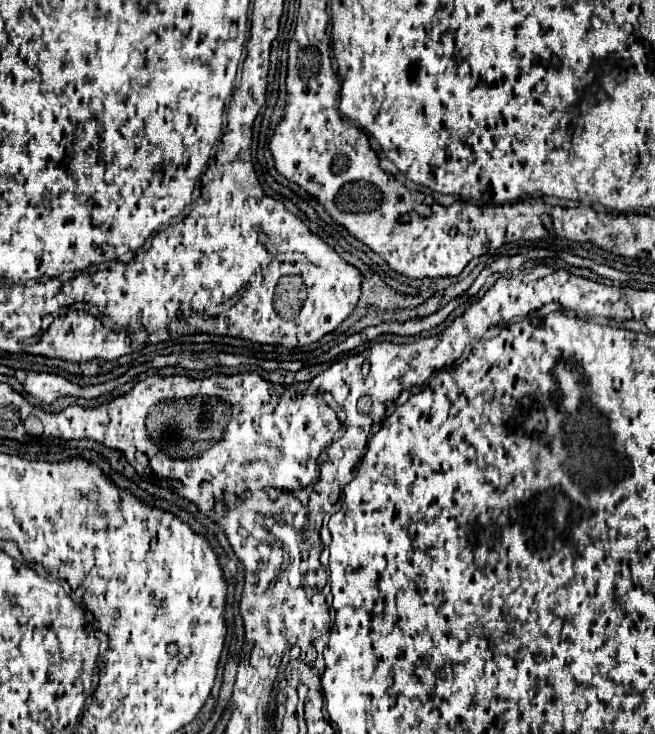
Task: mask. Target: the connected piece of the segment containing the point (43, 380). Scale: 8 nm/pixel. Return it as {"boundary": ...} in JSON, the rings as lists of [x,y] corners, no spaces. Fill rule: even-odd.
{"boundary":[[[6,369],[6,375],[14,375],[26,389],[30,395],[34,395],[36,399],[40,399],[44,405],[54,403],[60,397],[86,397],[86,399],[96,399],[100,395],[110,393],[116,387],[114,383],[102,383],[102,385],[94,385],[94,387],[78,387],[74,383],[70,383],[68,379],[60,377],[60,375],[50,375],[50,373],[32,373],[32,371],[22,371],[21,369]]]}

